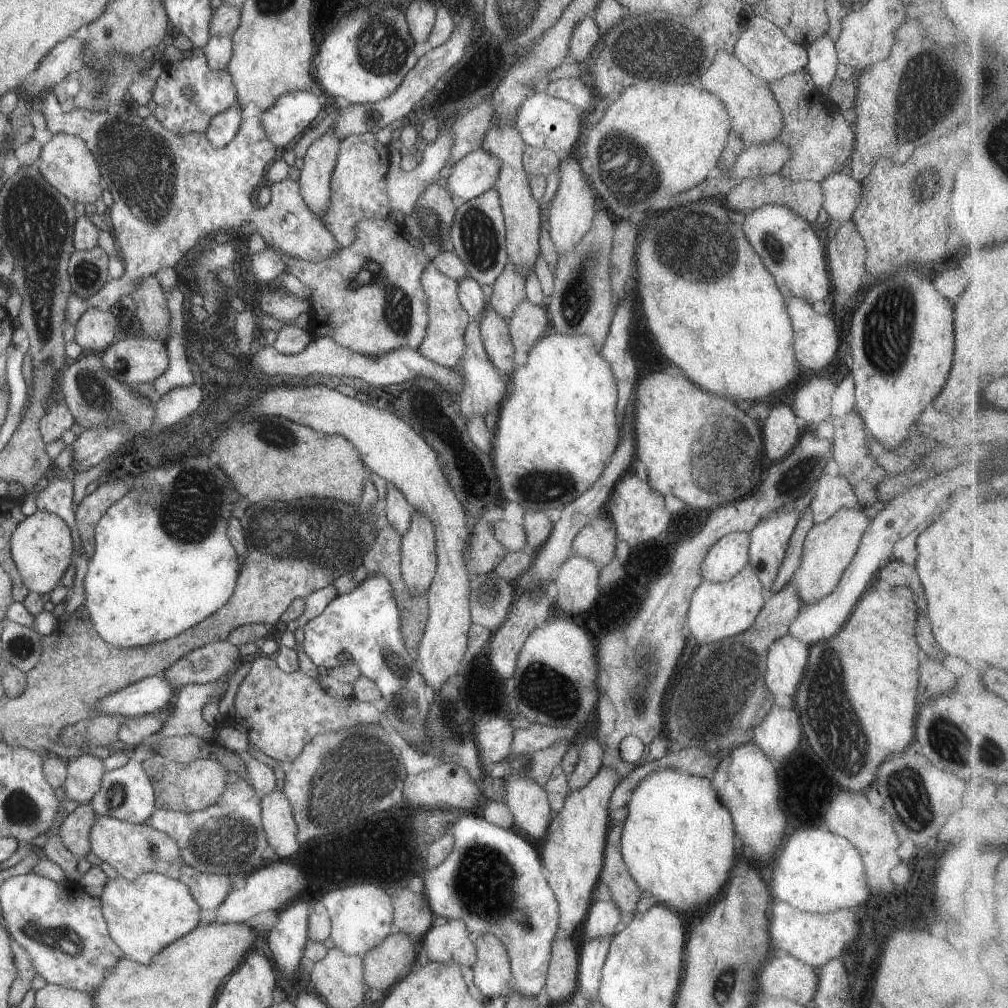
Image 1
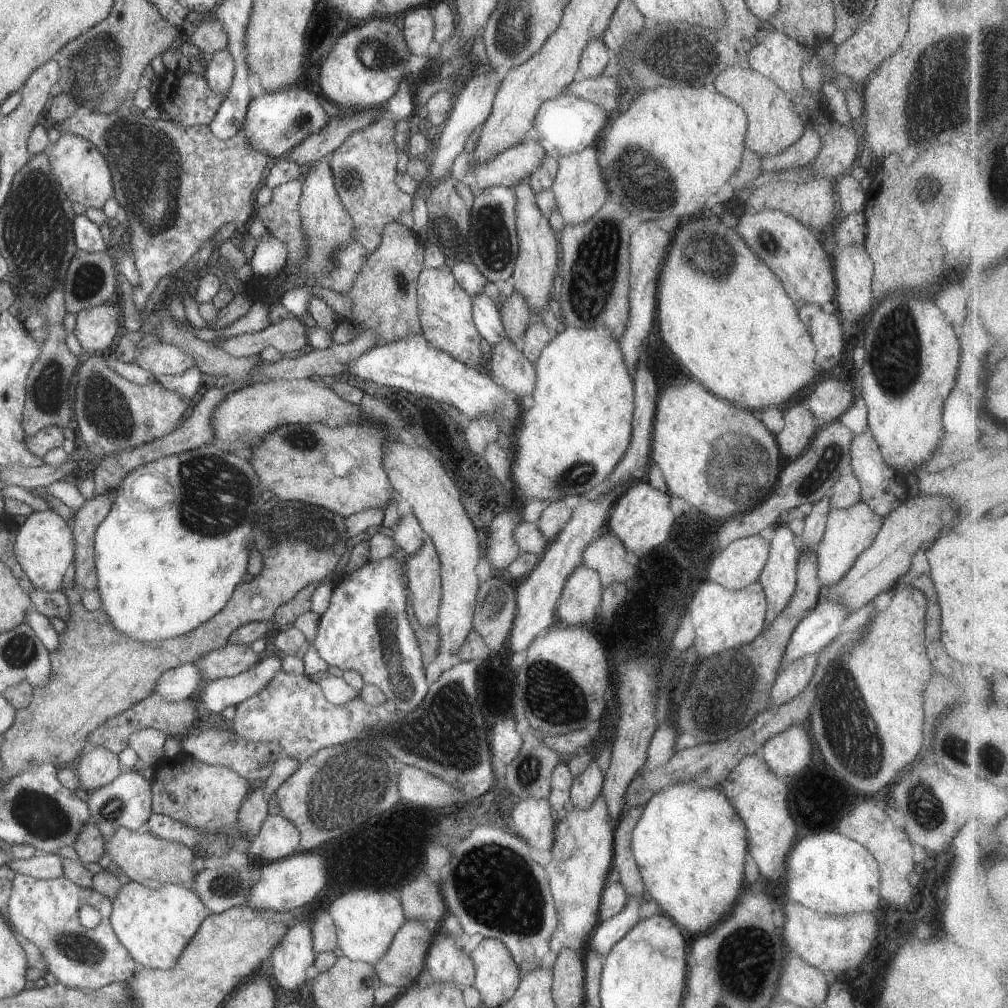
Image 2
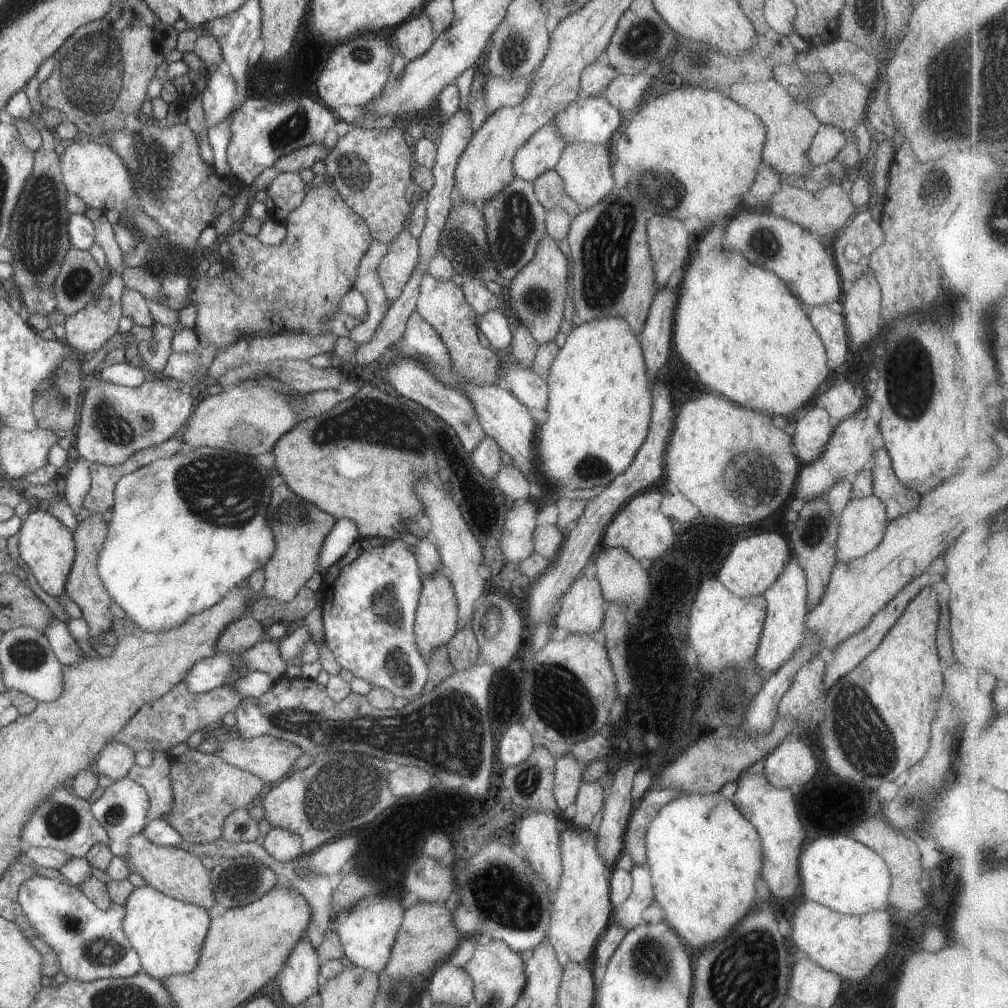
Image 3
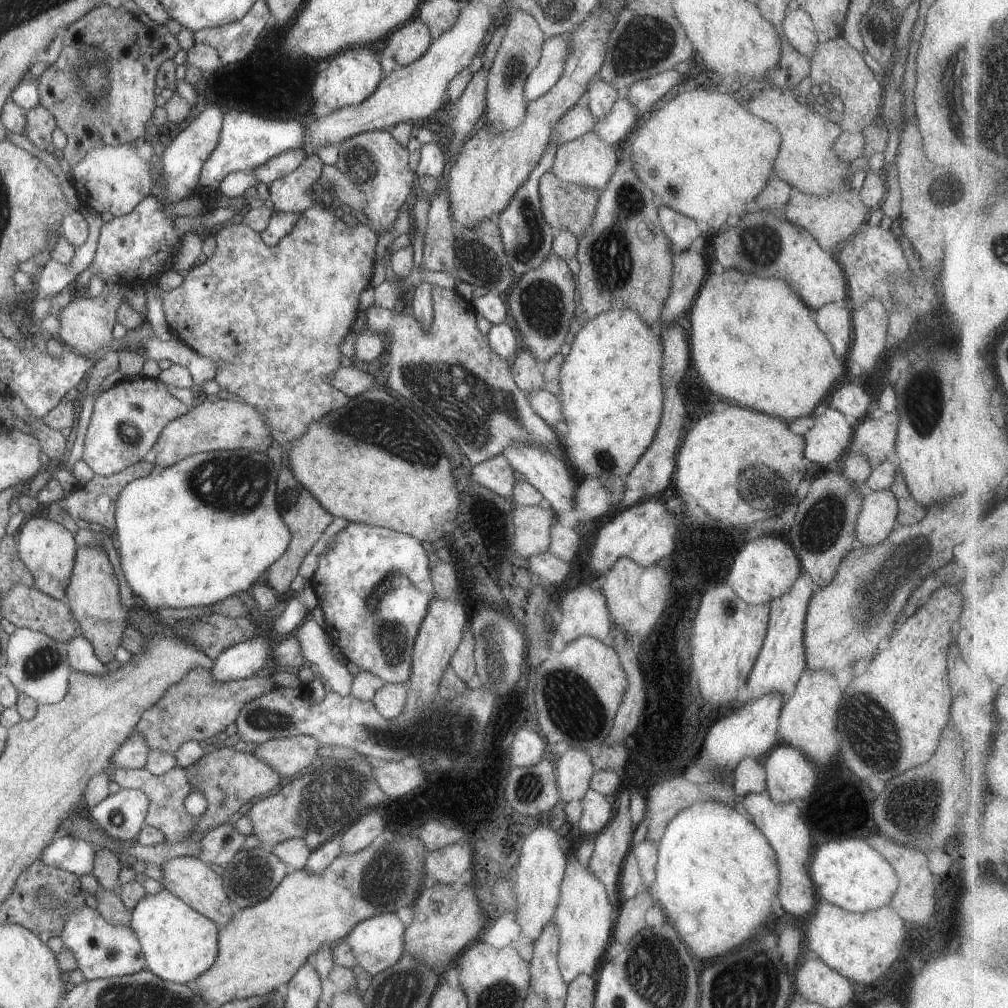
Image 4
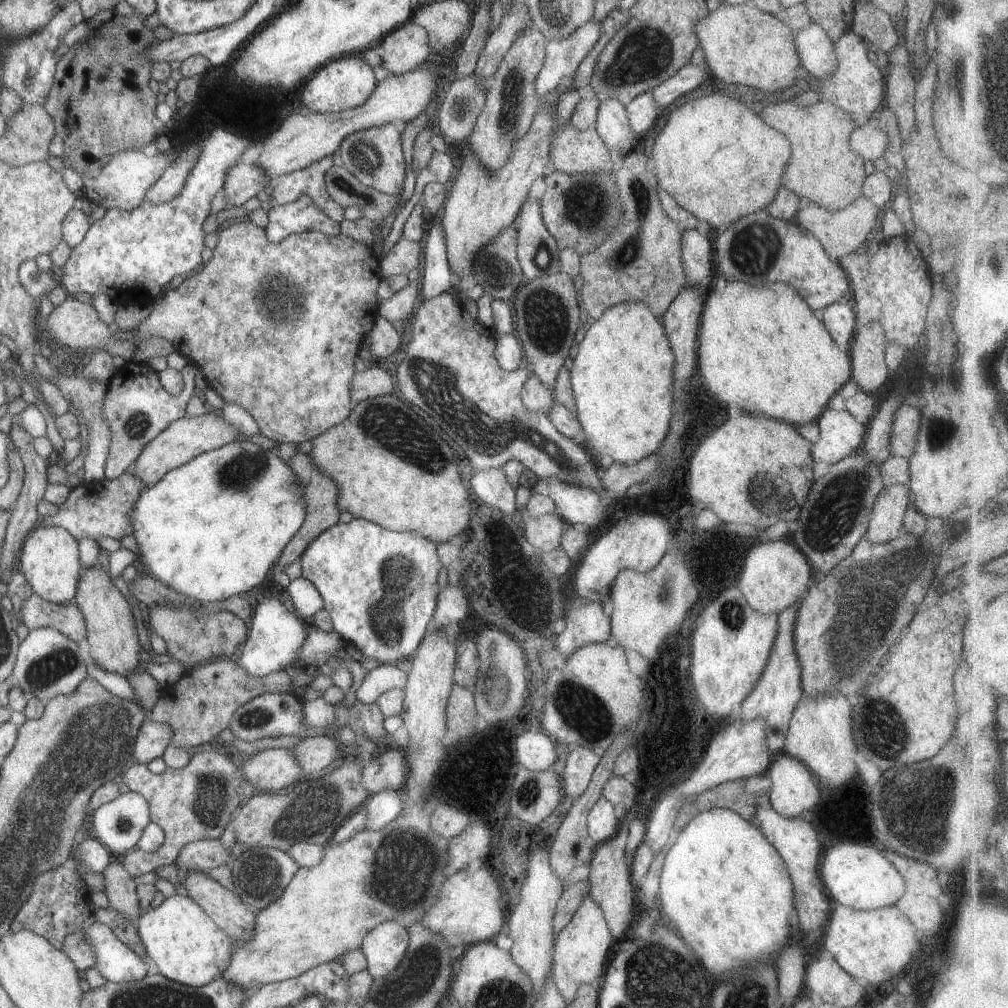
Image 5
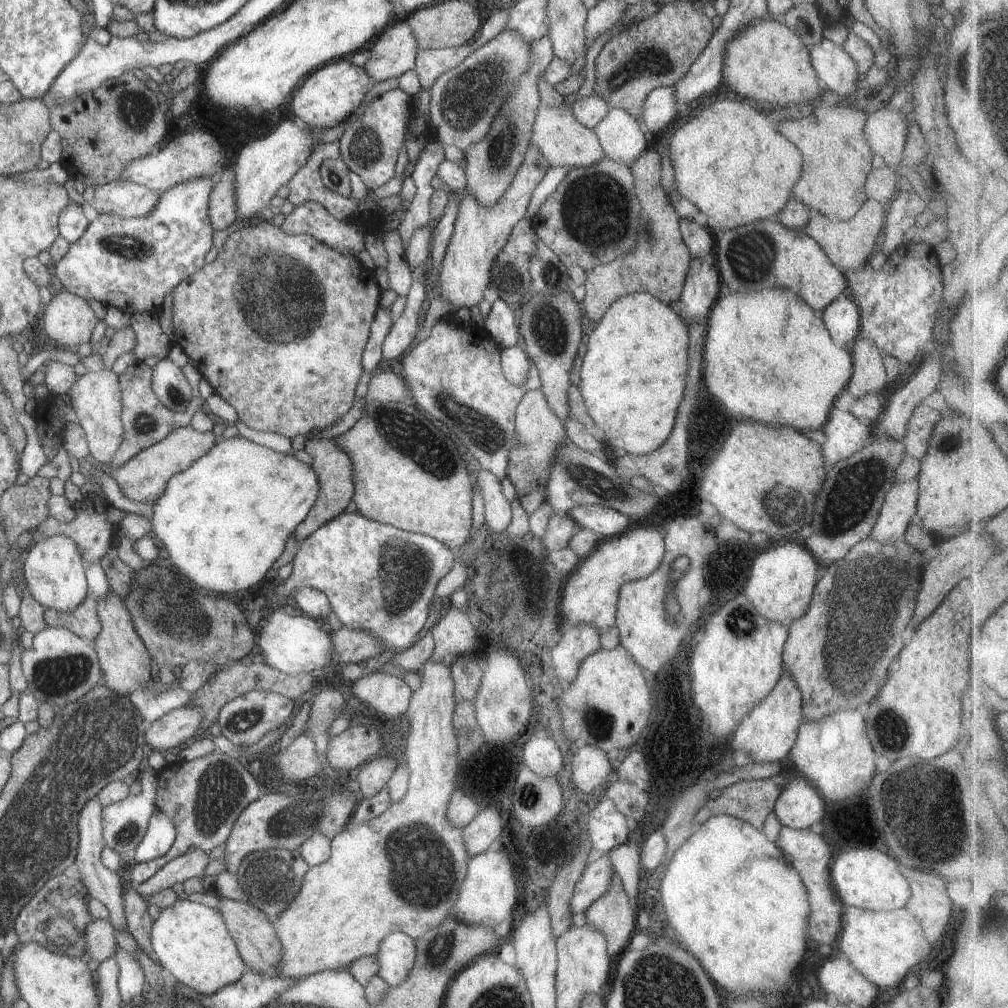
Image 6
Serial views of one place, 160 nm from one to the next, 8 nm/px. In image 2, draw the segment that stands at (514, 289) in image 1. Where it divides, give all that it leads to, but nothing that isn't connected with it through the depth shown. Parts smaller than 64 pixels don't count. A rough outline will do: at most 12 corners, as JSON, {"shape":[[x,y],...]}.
{"shape":[[514,290],[499,300],[506,337],[518,348],[532,321],[526,300]]}

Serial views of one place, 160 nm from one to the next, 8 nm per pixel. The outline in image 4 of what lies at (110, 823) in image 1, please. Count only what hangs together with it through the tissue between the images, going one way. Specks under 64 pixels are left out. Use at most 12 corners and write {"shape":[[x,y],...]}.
{"shape":[[191,856],[160,865],[163,885],[222,930],[235,908],[224,880]]}

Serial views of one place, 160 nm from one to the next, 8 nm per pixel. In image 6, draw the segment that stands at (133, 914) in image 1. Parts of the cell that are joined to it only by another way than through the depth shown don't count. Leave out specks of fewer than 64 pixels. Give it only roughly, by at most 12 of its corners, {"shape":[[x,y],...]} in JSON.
{"shape":[[185,899],[151,928],[153,956],[209,997],[246,970],[216,908]]}

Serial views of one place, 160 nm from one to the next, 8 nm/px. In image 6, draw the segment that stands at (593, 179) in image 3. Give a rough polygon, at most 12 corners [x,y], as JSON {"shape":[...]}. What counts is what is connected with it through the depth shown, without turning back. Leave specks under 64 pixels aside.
{"shape":[[564,104],[538,105],[531,144],[550,167],[606,157]]}

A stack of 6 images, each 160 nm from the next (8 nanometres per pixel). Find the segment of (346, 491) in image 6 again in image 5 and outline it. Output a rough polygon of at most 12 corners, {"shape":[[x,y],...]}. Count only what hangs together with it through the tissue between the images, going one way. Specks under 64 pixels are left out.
{"shape":[[300,451],[288,464],[301,480],[307,515],[276,562],[302,557],[339,522],[339,486]]}

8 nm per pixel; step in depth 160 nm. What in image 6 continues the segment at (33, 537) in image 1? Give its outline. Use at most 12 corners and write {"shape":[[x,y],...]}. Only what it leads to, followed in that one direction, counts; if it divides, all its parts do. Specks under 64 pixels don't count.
{"shape":[[38,536],[26,588],[44,608],[72,612],[86,594],[77,544]]}

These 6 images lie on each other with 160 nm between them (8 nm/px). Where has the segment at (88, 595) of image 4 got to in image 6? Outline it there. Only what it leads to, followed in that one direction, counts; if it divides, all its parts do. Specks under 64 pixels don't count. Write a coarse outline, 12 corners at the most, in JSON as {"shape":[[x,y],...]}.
{"shape":[[112,590],[98,601],[103,686],[146,689],[150,654]]}

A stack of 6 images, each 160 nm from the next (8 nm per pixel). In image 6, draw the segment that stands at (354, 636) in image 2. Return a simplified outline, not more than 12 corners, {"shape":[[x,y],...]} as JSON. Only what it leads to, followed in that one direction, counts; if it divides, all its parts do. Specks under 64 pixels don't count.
{"shape":[[344,511],[300,540],[280,592],[413,646],[453,550]]}

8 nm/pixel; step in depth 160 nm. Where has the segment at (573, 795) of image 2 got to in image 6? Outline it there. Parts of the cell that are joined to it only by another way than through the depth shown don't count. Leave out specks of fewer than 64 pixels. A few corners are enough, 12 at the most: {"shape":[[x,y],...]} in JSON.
{"shape":[[605,797],[592,806],[584,832],[605,853],[632,834]]}

